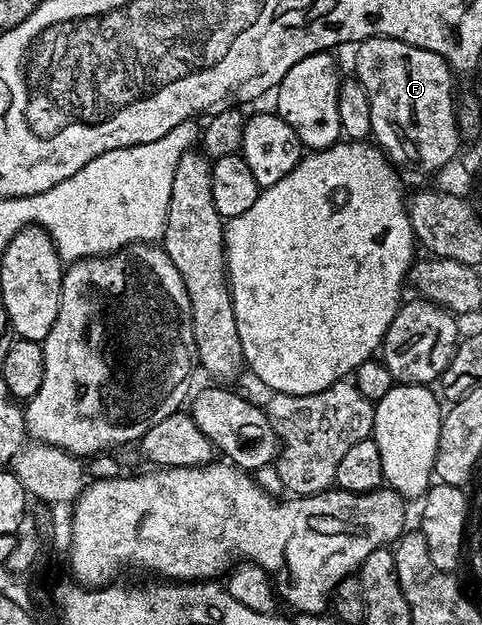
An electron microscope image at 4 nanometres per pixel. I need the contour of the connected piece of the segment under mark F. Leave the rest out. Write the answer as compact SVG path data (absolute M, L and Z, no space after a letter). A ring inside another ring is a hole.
M389 37L365 39L354 51L353 75L369 97L371 135L387 158L400 168L416 167L419 171L439 171L451 158L454 160L461 151L461 132L457 118L457 102L455 103L455 95L451 92L453 72L449 64L435 51Z

